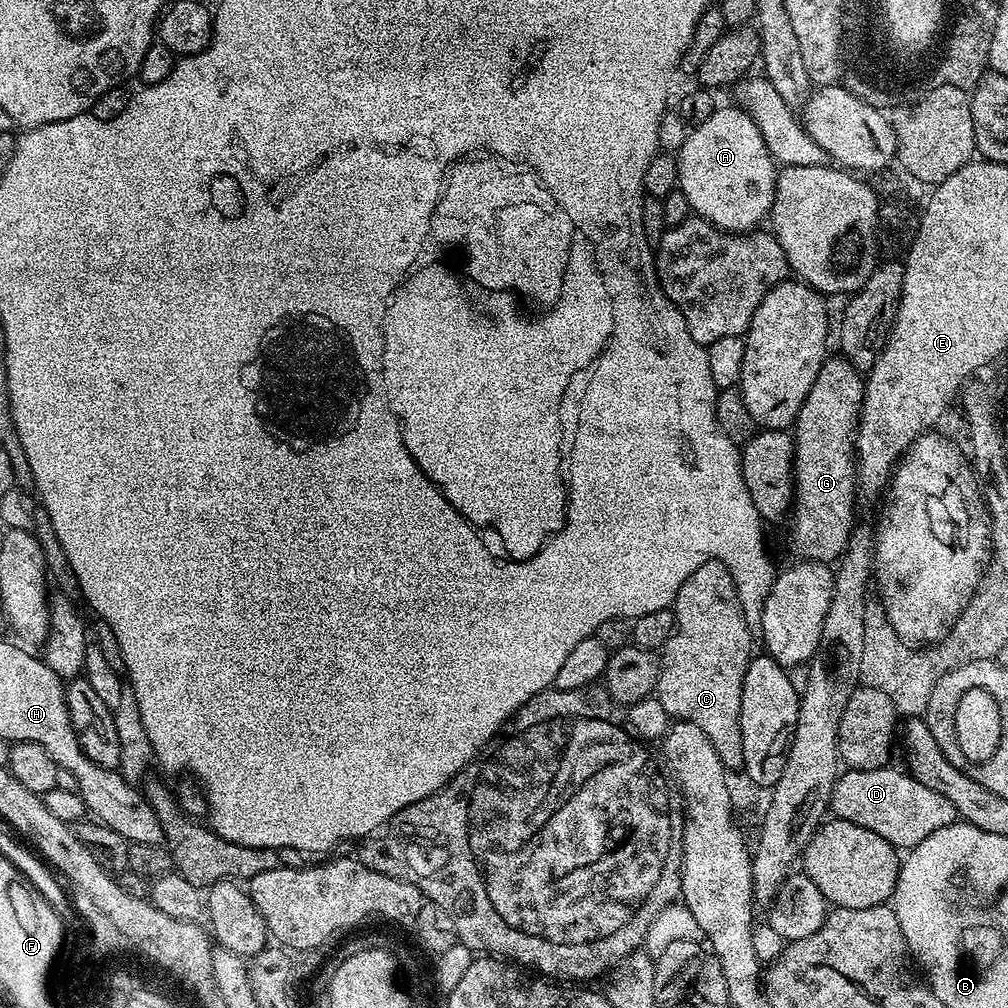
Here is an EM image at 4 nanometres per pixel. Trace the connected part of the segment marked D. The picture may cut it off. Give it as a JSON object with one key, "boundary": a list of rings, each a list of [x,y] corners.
{"boundary":[[[894,767],[845,771],[832,788],[830,812],[837,820],[854,822],[862,830],[874,830],[878,838],[886,838],[897,850],[910,850],[922,838],[930,838],[934,830],[957,823],[958,815],[949,799],[922,786],[907,771],[899,772]]]}

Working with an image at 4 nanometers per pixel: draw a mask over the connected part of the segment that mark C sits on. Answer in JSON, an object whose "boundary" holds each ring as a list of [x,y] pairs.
{"boundary":[[[717,560],[698,566],[698,570],[694,570],[694,574],[686,578],[686,582],[682,582],[676,595],[674,611],[676,628],[662,649],[660,677],[656,683],[654,696],[662,702],[666,714],[673,721],[694,722],[694,726],[700,727],[705,732],[706,738],[710,738],[710,746],[714,746],[718,758],[722,758],[725,769],[743,769],[744,755],[742,754],[742,726],[740,725],[742,678],[746,678],[748,663],[752,661],[754,655],[753,629],[742,610],[738,590],[726,566]]]}

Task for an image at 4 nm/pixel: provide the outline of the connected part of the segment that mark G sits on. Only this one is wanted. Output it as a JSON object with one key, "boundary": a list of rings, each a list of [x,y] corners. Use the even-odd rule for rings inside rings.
{"boundary":[[[829,355],[818,378],[814,378],[814,386],[810,386],[810,394],[806,394],[794,425],[794,507],[790,512],[792,548],[800,555],[797,557],[808,562],[831,565],[839,561],[848,548],[848,539],[858,520],[856,429],[860,427],[860,407],[864,404],[864,381],[865,377],[843,355]]]}

